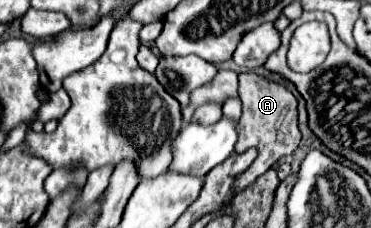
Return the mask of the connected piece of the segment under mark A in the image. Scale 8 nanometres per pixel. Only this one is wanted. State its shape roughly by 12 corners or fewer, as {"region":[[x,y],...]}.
{"region":[[240,73],[236,151],[258,157],[236,194],[300,143],[298,101],[284,85]]}

